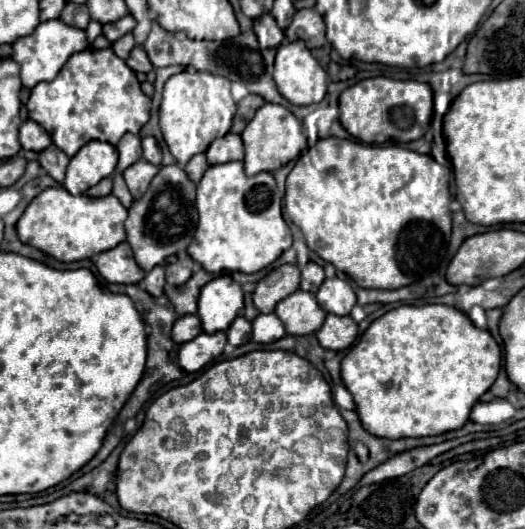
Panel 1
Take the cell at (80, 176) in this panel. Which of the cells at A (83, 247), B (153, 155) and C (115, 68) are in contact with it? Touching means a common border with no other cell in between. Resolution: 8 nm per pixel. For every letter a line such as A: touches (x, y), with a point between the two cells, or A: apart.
A: touches (70, 192)
B: apart
C: touches (91, 141)

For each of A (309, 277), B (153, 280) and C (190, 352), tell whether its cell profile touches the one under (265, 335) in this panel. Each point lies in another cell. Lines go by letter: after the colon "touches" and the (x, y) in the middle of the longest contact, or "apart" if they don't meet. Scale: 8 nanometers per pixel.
A: apart
B: apart
C: apart

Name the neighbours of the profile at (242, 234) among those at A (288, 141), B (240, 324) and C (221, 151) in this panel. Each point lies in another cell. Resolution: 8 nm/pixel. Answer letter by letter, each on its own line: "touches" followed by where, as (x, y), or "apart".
A: touches (256, 174)
B: apart
C: touches (226, 162)

